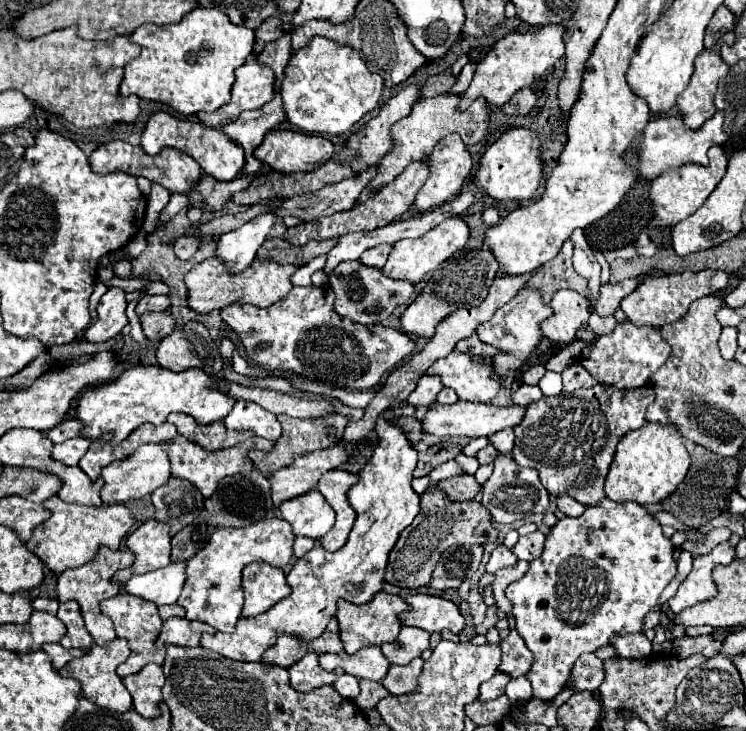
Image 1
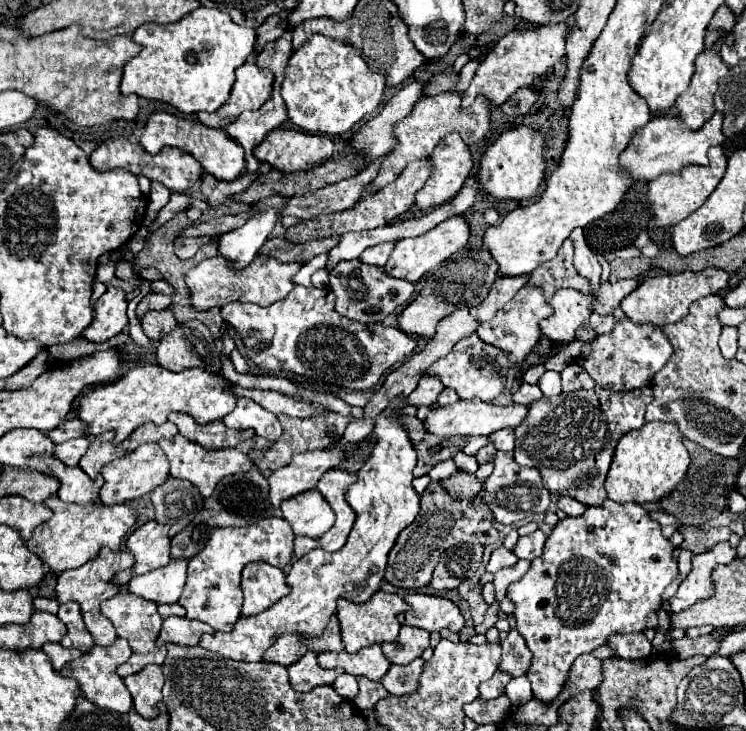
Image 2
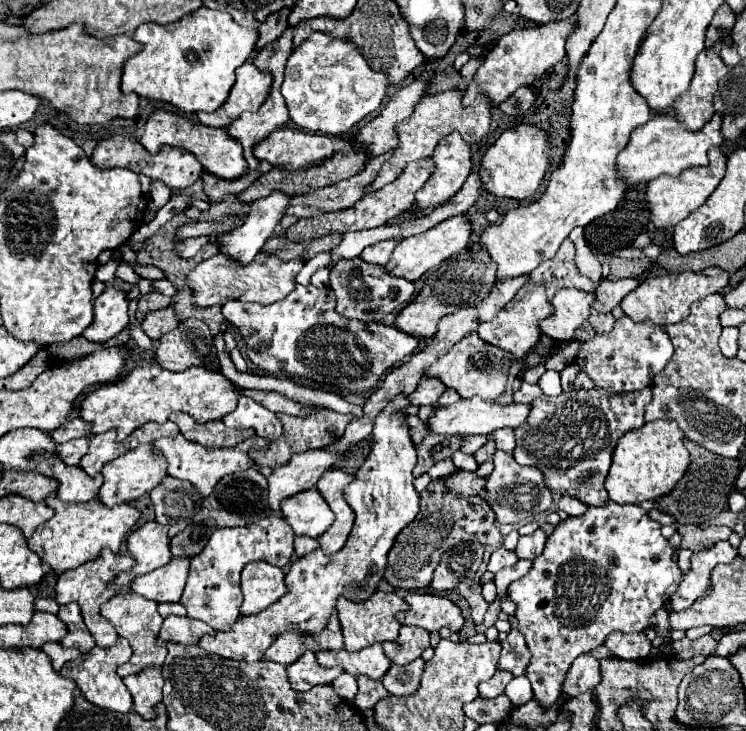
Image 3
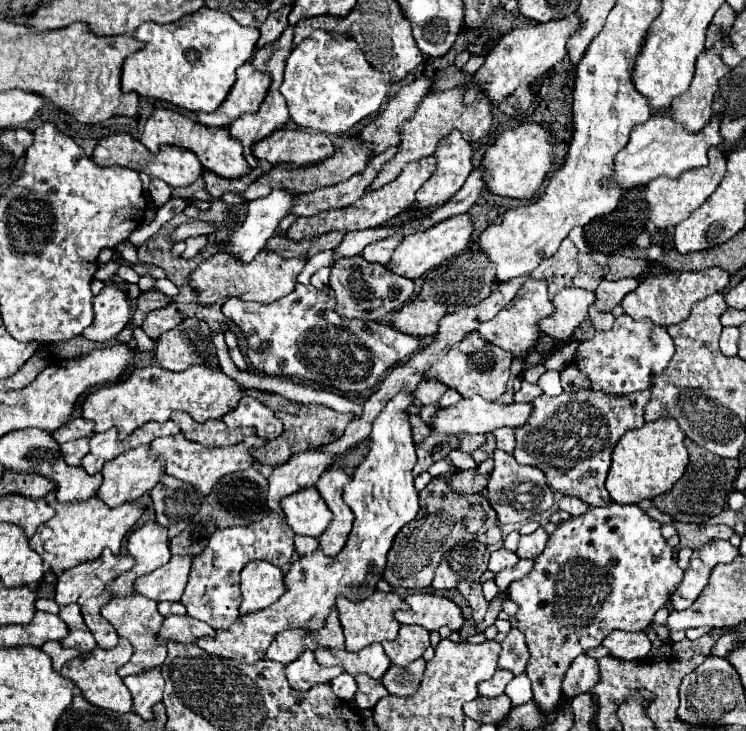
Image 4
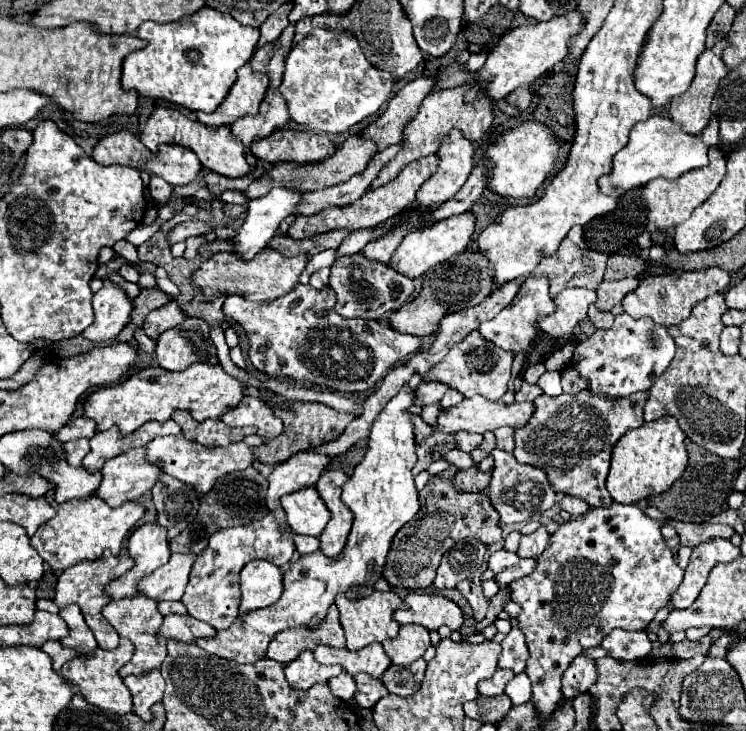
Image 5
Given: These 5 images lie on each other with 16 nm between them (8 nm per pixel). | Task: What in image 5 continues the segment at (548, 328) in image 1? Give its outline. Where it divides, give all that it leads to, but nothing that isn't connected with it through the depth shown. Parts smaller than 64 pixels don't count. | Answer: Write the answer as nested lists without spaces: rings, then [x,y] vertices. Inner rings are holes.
[[[566,288],[556,298],[556,312],[538,318],[540,330],[552,338],[570,340],[574,326],[588,314],[592,302],[596,302],[596,292],[588,288]]]

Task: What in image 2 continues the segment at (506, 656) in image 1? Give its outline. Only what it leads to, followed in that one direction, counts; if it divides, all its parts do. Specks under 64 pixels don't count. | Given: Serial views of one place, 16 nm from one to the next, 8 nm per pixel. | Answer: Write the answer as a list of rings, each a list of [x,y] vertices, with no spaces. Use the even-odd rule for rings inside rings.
[[[516,628],[510,630],[508,638],[500,642],[502,646],[502,658],[500,658],[500,670],[510,672],[512,676],[522,676],[526,674],[532,654],[524,642],[524,638],[520,636],[520,632],[516,632]]]

